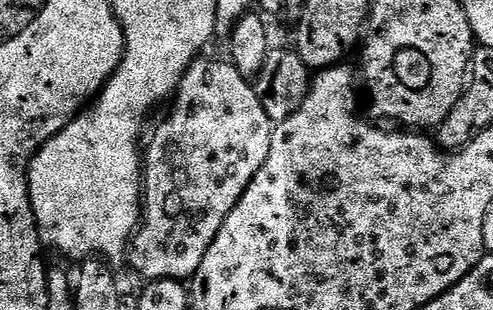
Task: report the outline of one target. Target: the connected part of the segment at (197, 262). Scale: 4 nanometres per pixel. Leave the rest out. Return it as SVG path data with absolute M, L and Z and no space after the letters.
M198 58L188 67L186 74L182 78L182 82L176 88L174 99L171 101L171 104L173 103L172 113L157 126L156 133L152 136L152 141L146 144L142 152L143 223L137 228L135 236L132 237L131 245L126 253L126 260L127 263L132 263L133 270L138 275L145 276L143 279L148 282L153 280L191 281L192 277L200 271L202 258L206 258L206 250L210 250L210 246L214 242L218 230L222 230L222 226L226 222L230 210L234 210L234 206L238 206L238 202L242 198L246 186L250 186L254 174L258 174L258 170L262 170L262 166L266 162L266 154L270 154L270 138L272 137L274 122L268 117L266 110L262 110L262 102L258 102L258 94L256 93L253 81L246 79L242 74L238 74L238 70L227 59L204 59Z

